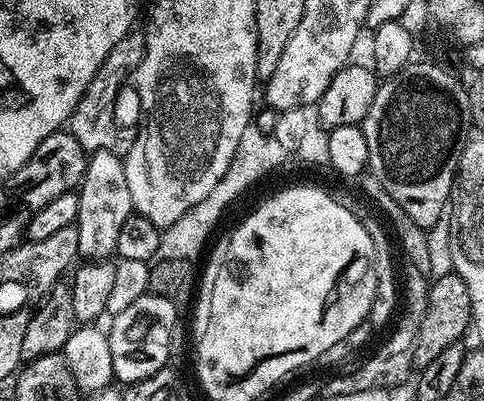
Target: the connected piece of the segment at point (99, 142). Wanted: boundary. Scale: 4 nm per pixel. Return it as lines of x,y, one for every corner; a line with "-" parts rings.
135,28
108,52
104,64
92,76
88,88
84,88
84,96
76,104
68,123
68,133
74,137
87,152
96,150
109,150
118,138
118,126
114,123
114,105
118,102
118,93
122,85
127,85
128,79
133,75
134,69
140,64
142,57
146,55
146,35
141,29

